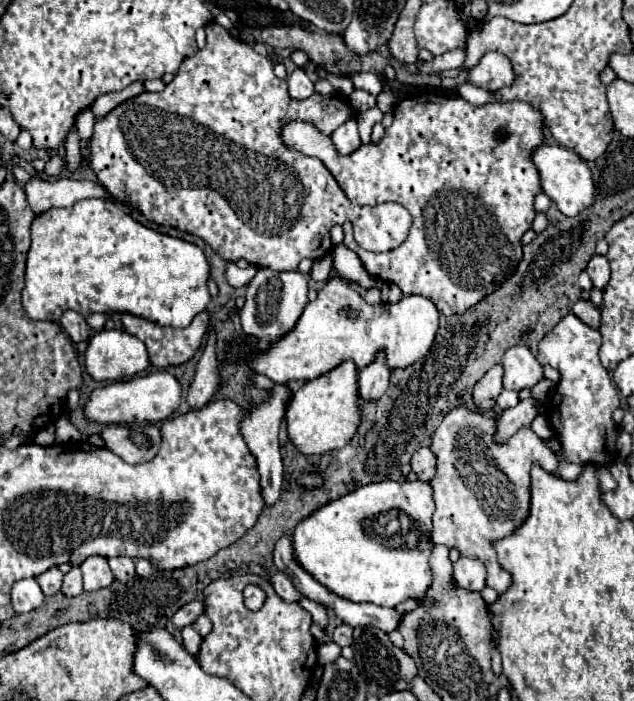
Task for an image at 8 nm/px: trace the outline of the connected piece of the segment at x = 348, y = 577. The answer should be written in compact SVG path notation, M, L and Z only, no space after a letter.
M393 482L361 486L339 500L327 502L311 516L301 520L293 532L293 556L295 562L311 572L325 588L351 602L371 602L385 608L395 608L407 598L423 598L431 582L431 570L427 558L433 544L429 542L429 528L435 504L431 498L429 482Z

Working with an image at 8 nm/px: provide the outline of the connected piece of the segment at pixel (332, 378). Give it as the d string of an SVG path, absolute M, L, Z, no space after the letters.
M343 362L335 370L309 380L303 388L299 388L287 408L285 414L289 440L295 450L313 456L325 454L329 450L345 446L359 426L359 396L357 396L357 370L353 362Z

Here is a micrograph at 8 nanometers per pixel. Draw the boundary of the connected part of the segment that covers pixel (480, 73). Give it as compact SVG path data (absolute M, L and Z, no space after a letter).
M487 52L475 68L469 70L469 84L485 90L501 90L515 82L515 70L511 60L501 52Z

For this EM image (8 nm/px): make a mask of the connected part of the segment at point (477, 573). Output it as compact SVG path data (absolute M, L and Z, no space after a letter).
M461 556L453 564L453 580L455 580L457 588L483 590L485 588L485 568L479 560Z

